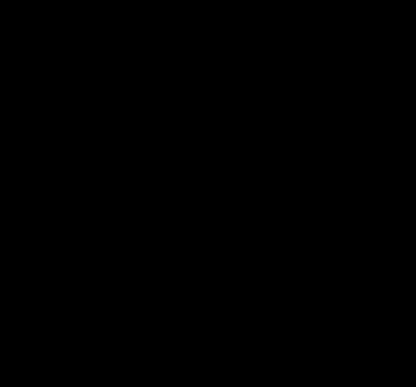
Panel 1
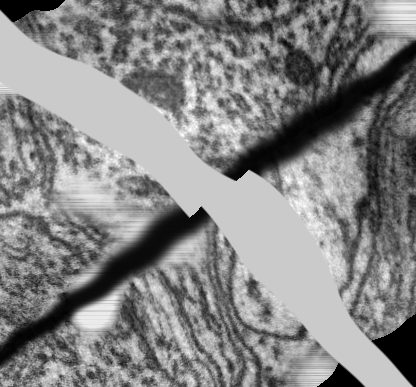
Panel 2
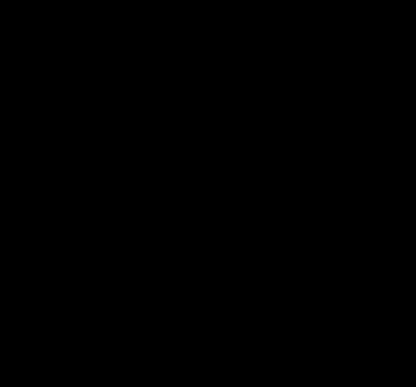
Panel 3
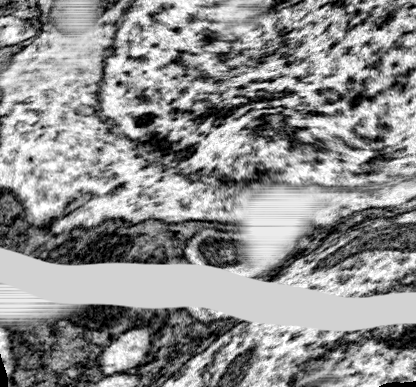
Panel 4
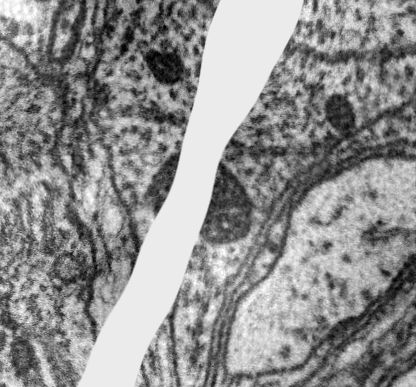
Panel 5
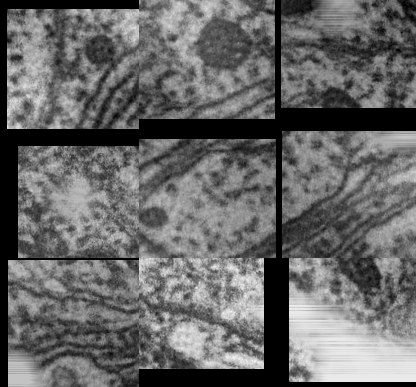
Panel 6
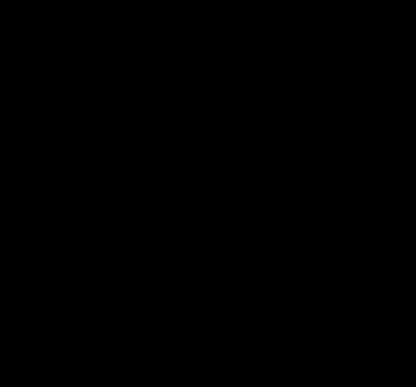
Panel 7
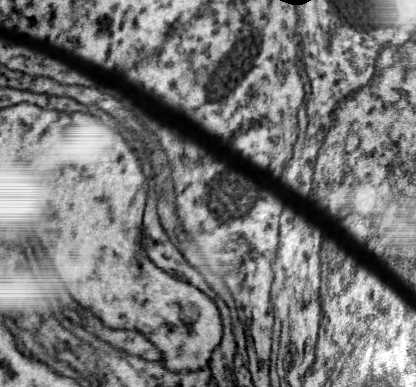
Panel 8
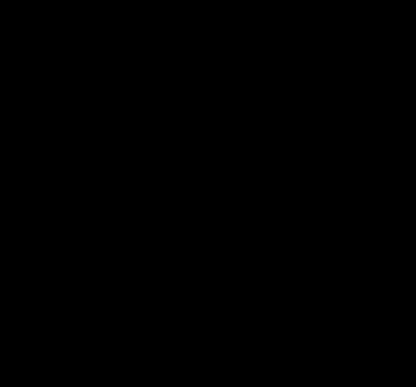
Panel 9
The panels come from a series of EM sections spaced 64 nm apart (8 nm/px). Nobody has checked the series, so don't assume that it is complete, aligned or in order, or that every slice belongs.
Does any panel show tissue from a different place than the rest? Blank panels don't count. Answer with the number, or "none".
4

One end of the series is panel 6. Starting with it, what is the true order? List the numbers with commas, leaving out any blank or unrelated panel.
6, 8, 2, 5

